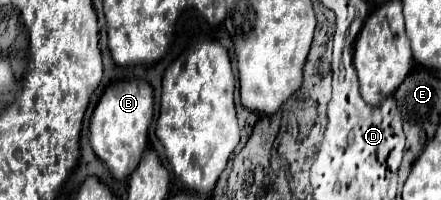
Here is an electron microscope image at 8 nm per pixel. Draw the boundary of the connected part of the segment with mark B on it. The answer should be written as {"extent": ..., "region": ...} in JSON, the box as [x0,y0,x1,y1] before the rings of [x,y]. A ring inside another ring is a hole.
{"extent":[89,83,153,179],"region":[[[115,83],[109,85],[91,117],[89,143],[95,155],[107,165],[115,179],[127,179],[147,149],[147,131],[153,119],[153,87],[141,83]]]}

